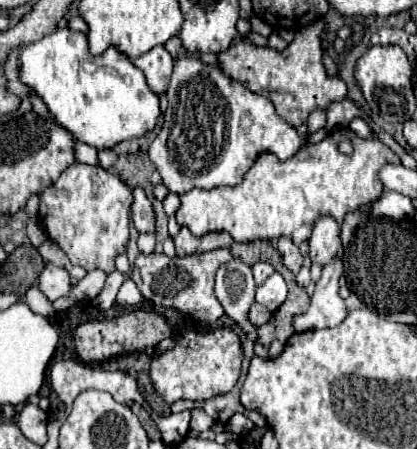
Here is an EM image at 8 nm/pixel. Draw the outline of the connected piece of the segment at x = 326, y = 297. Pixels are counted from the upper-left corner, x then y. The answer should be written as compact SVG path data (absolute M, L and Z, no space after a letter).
M343 255L335 257L323 267L323 275L317 281L315 293L311 297L311 307L305 315L295 317L295 329L325 329L337 327L345 317L347 309L339 295L339 279L343 275Z

